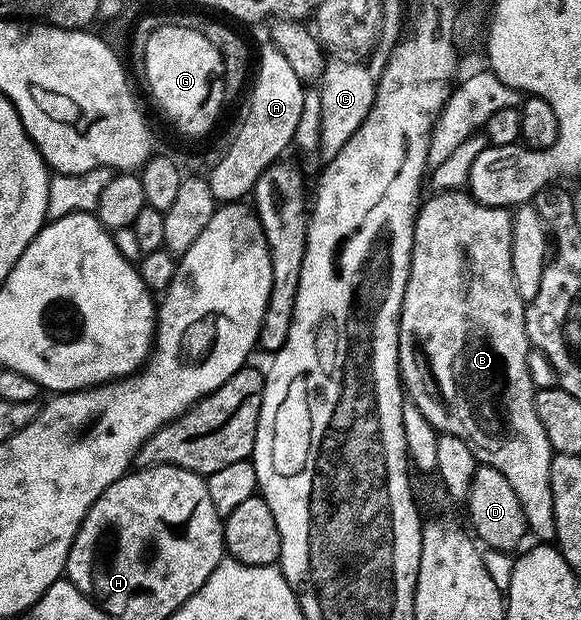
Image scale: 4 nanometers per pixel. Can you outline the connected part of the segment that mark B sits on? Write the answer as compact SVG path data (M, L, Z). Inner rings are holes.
M438 191L428 201L419 204L414 218L414 238L412 239L412 259L408 287L404 291L404 303L398 328L398 372L402 374L402 387L409 404L414 405L428 419L428 423L439 434L447 433L460 439L472 451L475 462L496 467L504 479L508 479L516 499L524 507L524 519L529 536L538 543L550 543L556 538L556 519L552 511L552 487L550 486L550 468L555 452L550 448L548 435L544 435L544 426L536 415L534 394L536 388L529 377L528 359L532 352L530 340L526 338L526 305L519 294L519 285L515 283L512 265L513 219L509 208L497 209L491 205L482 205L466 191Z

